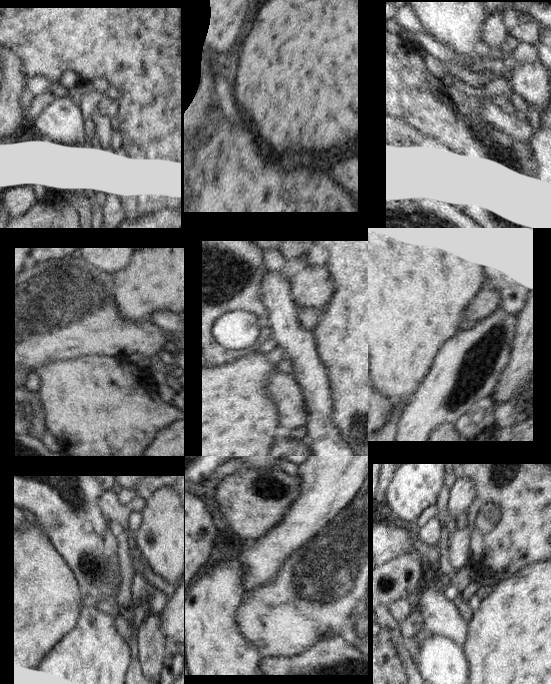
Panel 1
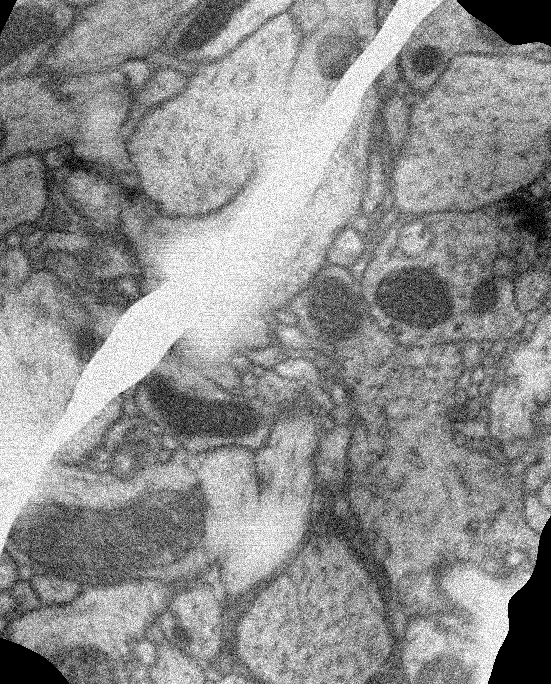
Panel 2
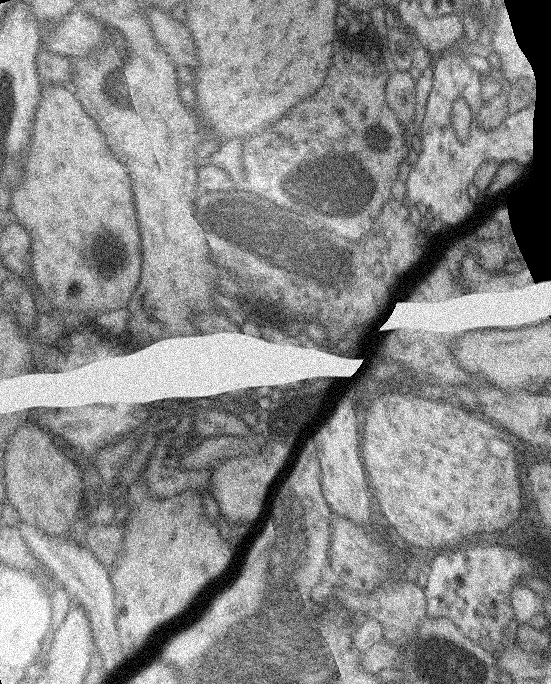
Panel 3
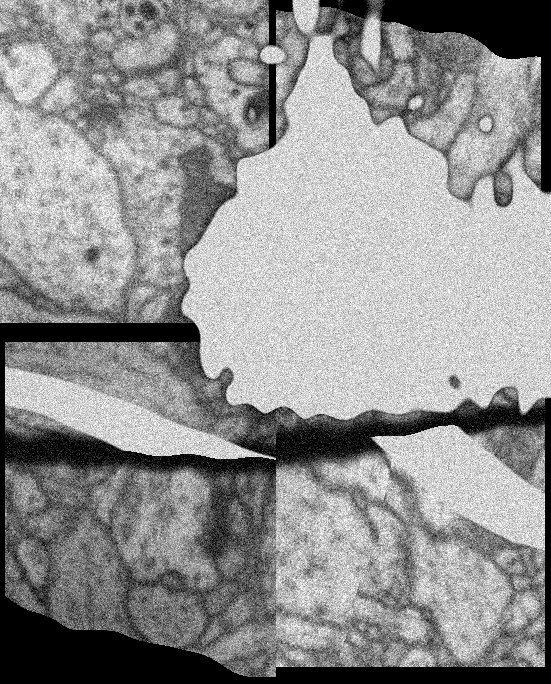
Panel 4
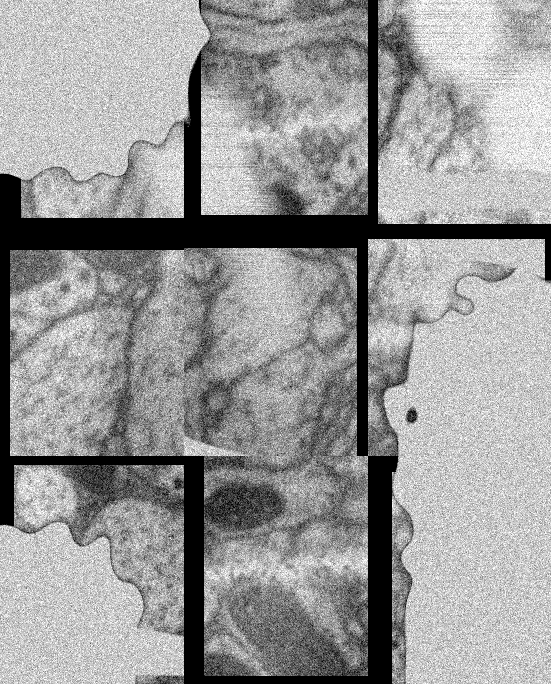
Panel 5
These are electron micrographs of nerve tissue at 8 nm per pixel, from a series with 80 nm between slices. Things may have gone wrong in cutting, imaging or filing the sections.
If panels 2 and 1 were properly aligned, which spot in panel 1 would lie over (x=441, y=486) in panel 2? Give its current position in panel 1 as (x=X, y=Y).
(x=89, y=31)

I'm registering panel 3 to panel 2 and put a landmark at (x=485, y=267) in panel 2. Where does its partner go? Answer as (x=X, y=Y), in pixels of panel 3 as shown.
(x=361, y=123)

